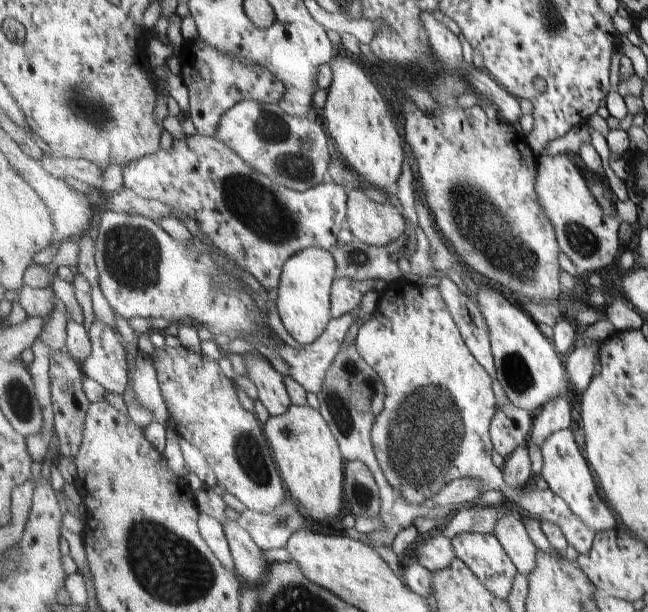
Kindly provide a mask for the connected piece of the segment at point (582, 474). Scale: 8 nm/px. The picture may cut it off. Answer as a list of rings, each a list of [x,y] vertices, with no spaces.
[[[566,429],[551,434],[541,446],[541,450],[544,458],[541,477],[549,484],[550,489],[559,494],[571,506],[571,510],[596,533],[615,528],[619,523],[619,518],[601,498],[602,494],[599,494],[597,490],[594,474],[591,474],[591,467],[575,442],[573,432]]]

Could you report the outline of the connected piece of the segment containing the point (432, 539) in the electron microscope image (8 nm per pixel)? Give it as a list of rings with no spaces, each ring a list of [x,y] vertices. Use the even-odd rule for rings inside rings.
[[[441,531],[426,534],[418,540],[413,554],[417,562],[431,572],[445,570],[451,566],[453,560],[457,559],[452,539],[447,538]]]

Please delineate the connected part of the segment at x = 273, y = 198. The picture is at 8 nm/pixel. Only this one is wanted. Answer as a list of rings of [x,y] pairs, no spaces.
[[[198,132],[174,140],[171,150],[159,150],[123,168],[123,184],[133,188],[138,196],[159,200],[196,219],[200,230],[213,240],[218,250],[237,267],[249,272],[266,290],[278,288],[284,266],[293,256],[307,248],[333,251],[342,231],[348,228],[349,191],[334,182],[326,181],[309,191],[295,191],[271,180],[265,172],[251,168],[233,148],[217,138]]]

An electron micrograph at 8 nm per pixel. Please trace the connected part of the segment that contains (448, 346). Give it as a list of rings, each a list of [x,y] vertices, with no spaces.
[[[403,280],[387,283],[378,296],[378,305],[375,312],[371,315],[370,319],[361,324],[355,337],[357,352],[377,372],[385,387],[384,409],[375,418],[372,430],[372,442],[380,468],[383,468],[385,477],[389,480],[391,486],[395,488],[395,494],[401,496],[401,498],[405,498],[407,502],[424,504],[428,503],[429,498],[433,498],[433,494],[437,494],[441,488],[444,488],[455,480],[463,478],[475,478],[475,480],[479,480],[481,486],[483,486],[481,494],[489,490],[498,490],[503,494],[509,493],[511,487],[509,482],[505,480],[504,472],[501,468],[495,466],[495,462],[491,458],[495,450],[490,428],[492,427],[493,418],[495,418],[497,410],[497,398],[495,398],[495,392],[493,392],[494,379],[469,351],[463,336],[460,334],[459,326],[457,326],[457,322],[453,318],[453,314],[447,308],[447,302],[445,302],[438,284],[436,286],[427,286],[427,284],[413,284],[413,282],[403,282]]]

